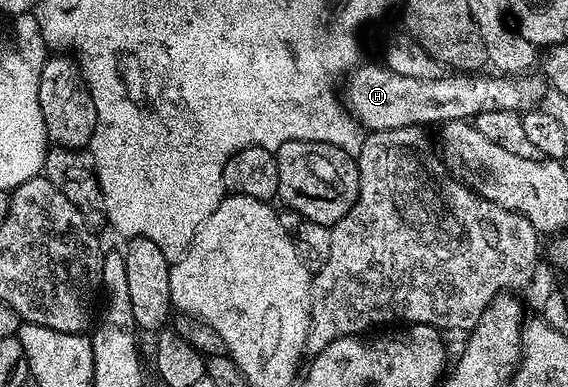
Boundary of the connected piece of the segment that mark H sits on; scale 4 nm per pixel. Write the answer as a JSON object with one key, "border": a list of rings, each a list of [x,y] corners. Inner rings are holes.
{"border":[[[360,65],[351,72],[348,81],[348,103],[346,102],[347,108],[351,111],[357,124],[361,128],[367,129],[369,132],[374,131],[398,131],[401,129],[409,129],[408,127],[416,127],[419,123],[437,123],[437,125],[443,125],[446,123],[458,123],[461,121],[472,121],[475,120],[476,116],[482,113],[490,113],[494,109],[502,109],[503,111],[519,111],[521,113],[531,111],[543,100],[546,94],[546,83],[543,78],[538,79],[524,79],[528,77],[507,77],[504,75],[496,75],[492,77],[482,77],[483,75],[473,75],[470,73],[450,73],[445,77],[439,79],[419,79],[418,77],[402,77],[402,73],[394,73],[389,67],[383,65],[377,65],[377,67],[364,67]]]}

